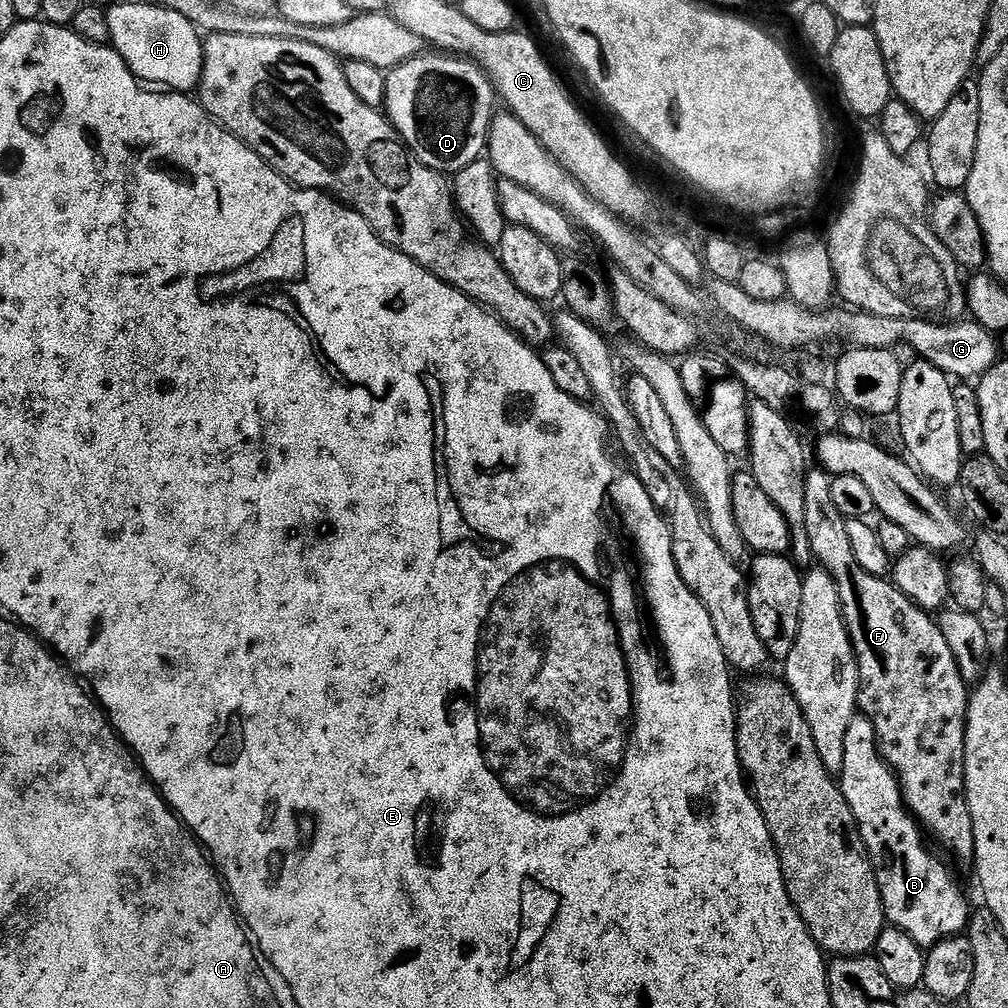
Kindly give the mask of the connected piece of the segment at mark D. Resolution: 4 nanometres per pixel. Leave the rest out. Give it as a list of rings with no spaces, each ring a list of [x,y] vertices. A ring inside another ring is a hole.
[[[421,54],[387,73],[386,115],[396,127],[396,133],[401,140],[408,145],[409,152],[424,168],[433,168],[435,172],[445,174],[455,174],[485,155],[490,143],[492,118],[498,111],[498,97],[491,80],[471,60],[445,58],[440,54],[428,55]],[[435,72],[448,72],[452,80],[440,80],[440,76],[436,76]],[[460,76],[468,76],[468,84],[472,84],[472,88],[468,88],[468,94],[465,97],[461,96],[464,88],[460,88]],[[447,84],[452,84],[452,98],[449,97]]]

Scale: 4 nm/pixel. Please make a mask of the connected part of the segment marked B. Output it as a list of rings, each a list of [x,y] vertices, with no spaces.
[[[857,714],[846,730],[846,758],[838,783],[856,819],[859,843],[876,872],[887,923],[904,931],[923,950],[961,935],[968,926],[968,900],[951,870],[924,845],[925,833],[908,811],[895,772],[880,755],[876,727],[863,714]]]

